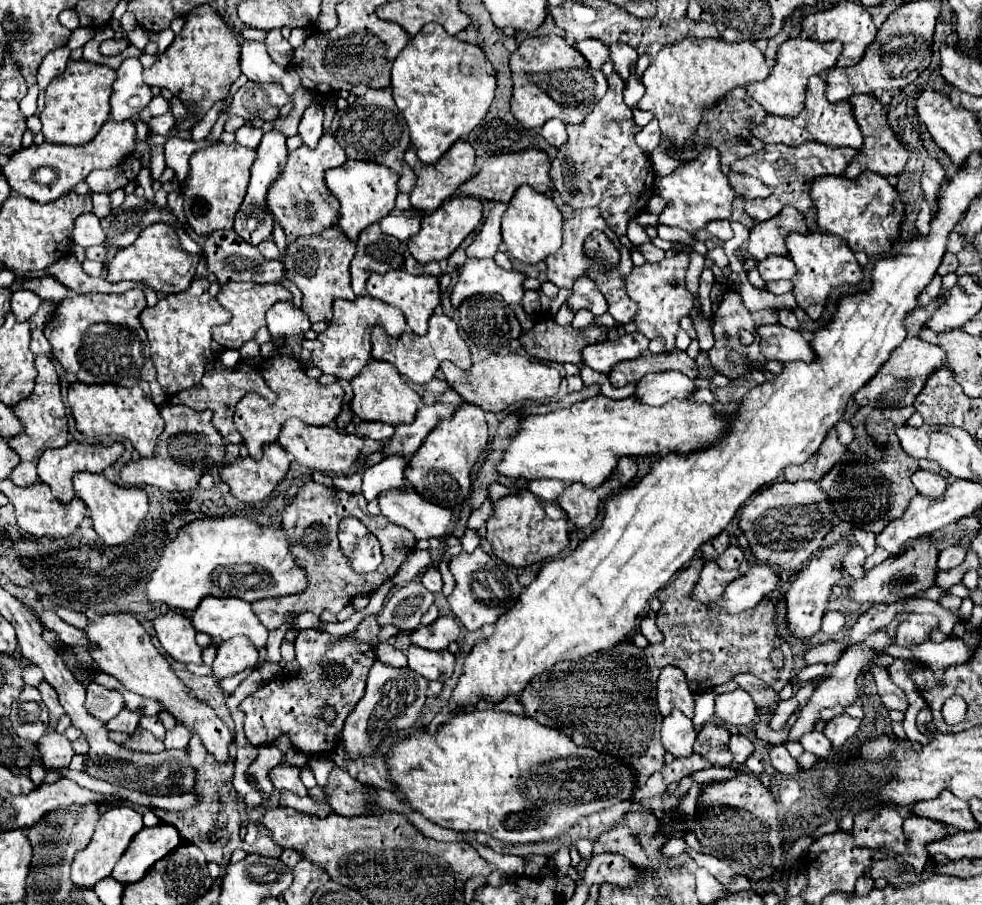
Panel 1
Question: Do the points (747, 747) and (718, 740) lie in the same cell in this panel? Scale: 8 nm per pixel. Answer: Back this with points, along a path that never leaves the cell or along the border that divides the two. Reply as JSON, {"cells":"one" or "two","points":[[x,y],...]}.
{"cells":"two","points":[[732,731],[731,739],[729,740],[729,748],[731,754],[733,755],[734,762]]}

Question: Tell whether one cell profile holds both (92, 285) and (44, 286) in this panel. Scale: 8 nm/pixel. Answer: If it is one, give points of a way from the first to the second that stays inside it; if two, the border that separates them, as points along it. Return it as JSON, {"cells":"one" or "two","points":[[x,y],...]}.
{"cells":"two","points":[[49,276],[54,277],[54,279],[57,279],[64,287],[67,287],[67,290],[69,290],[70,293]]}

